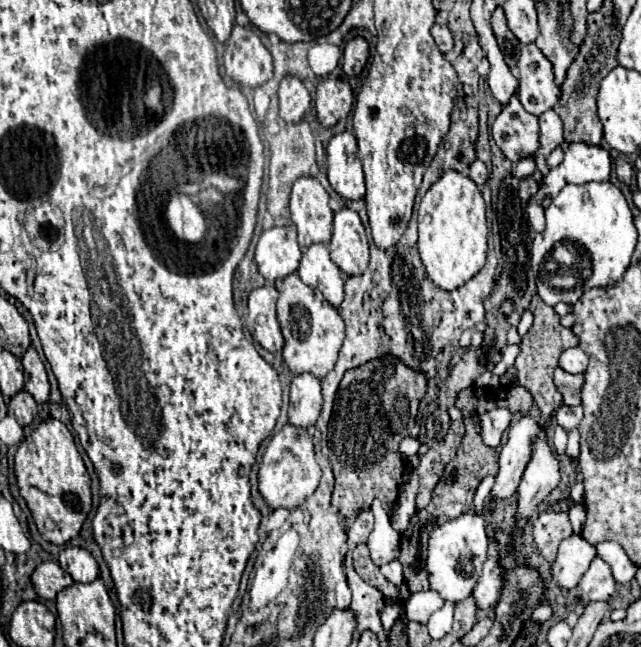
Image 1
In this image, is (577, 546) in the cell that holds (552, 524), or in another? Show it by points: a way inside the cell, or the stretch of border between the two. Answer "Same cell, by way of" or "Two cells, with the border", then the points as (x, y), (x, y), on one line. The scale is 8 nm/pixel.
Two cells, with the border (551, 565), (554, 565), (554, 562), (556, 561), (557, 549), (559, 548), (559, 545), (566, 538), (572, 536), (573, 533)

